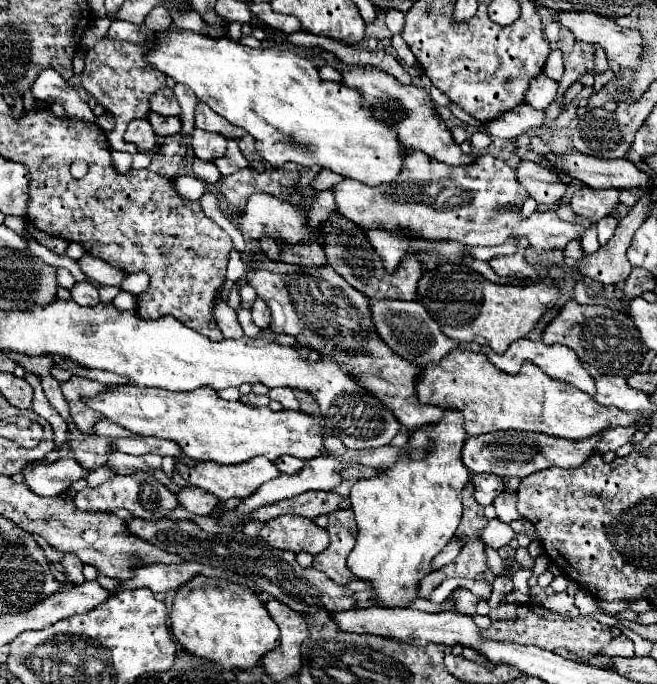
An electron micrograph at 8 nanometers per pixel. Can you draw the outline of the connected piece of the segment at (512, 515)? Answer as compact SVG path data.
M501 493L499 497L495 497L493 505L497 509L497 517L505 523L513 521L513 519L519 519L521 515L517 513L515 509L515 503L517 503L517 495L515 493Z

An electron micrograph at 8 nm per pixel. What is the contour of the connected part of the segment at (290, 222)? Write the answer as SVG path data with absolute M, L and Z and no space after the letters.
M255 193L249 197L247 207L239 217L239 225L241 231L253 239L269 235L275 241L299 243L307 237L307 213L267 193Z

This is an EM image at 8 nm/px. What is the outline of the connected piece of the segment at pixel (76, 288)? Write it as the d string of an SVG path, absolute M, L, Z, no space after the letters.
M77 281L71 289L71 299L79 305L97 305L99 303L99 293L93 283L87 281Z

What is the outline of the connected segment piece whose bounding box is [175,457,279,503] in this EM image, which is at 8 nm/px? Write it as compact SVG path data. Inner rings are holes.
M253 457L249 461L243 461L241 465L217 465L215 461L197 461L195 465L187 465L181 461L181 463L175 463L175 467L189 485L195 485L199 489L209 491L221 503L231 499L231 497L245 499L245 497L253 495L259 485L263 485L263 483L267 483L279 475L279 469L275 467L275 463L265 461L265 457Z

